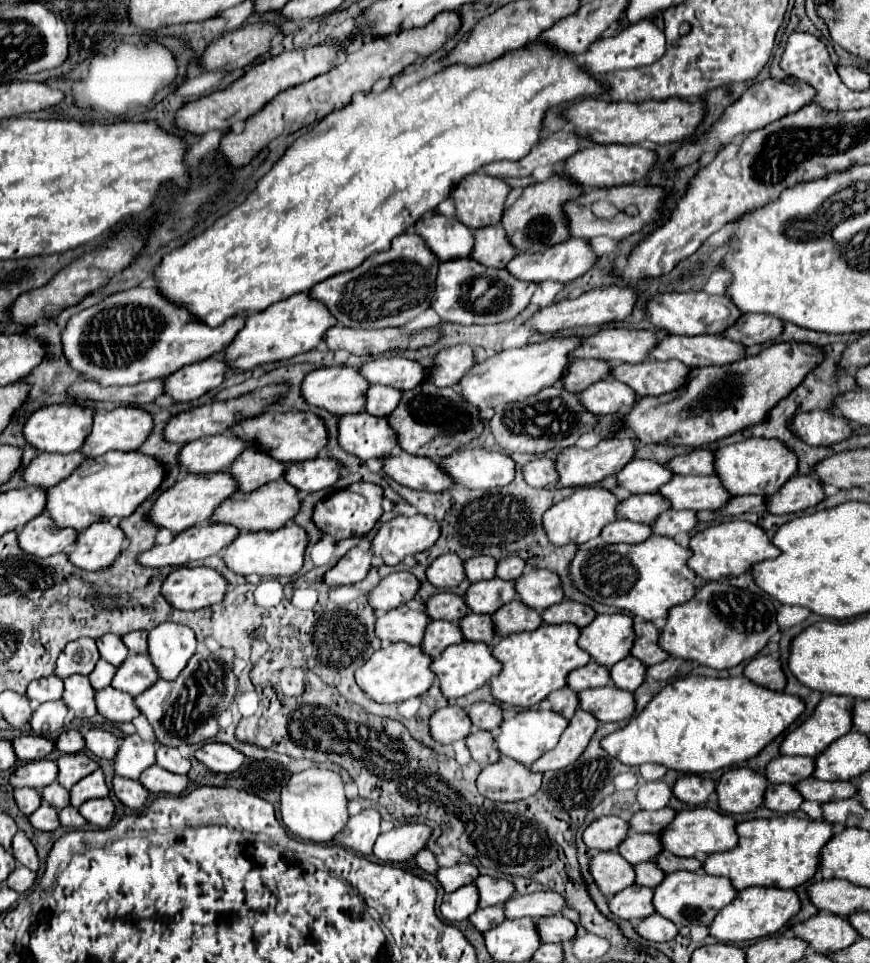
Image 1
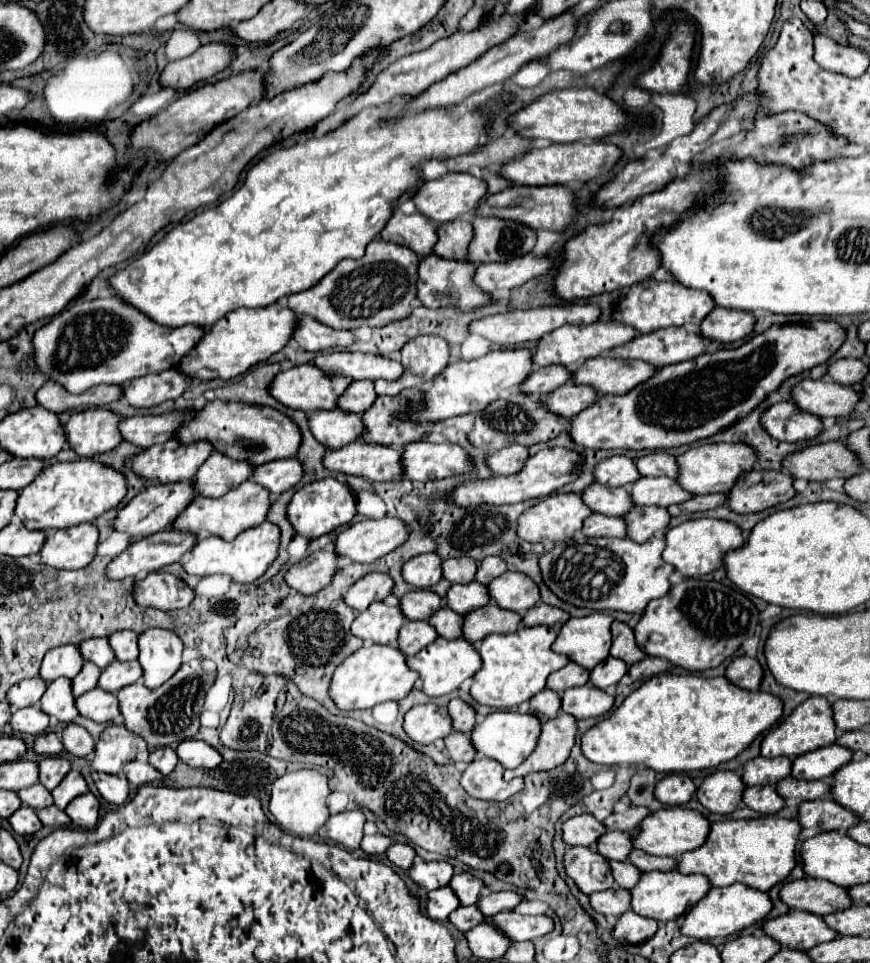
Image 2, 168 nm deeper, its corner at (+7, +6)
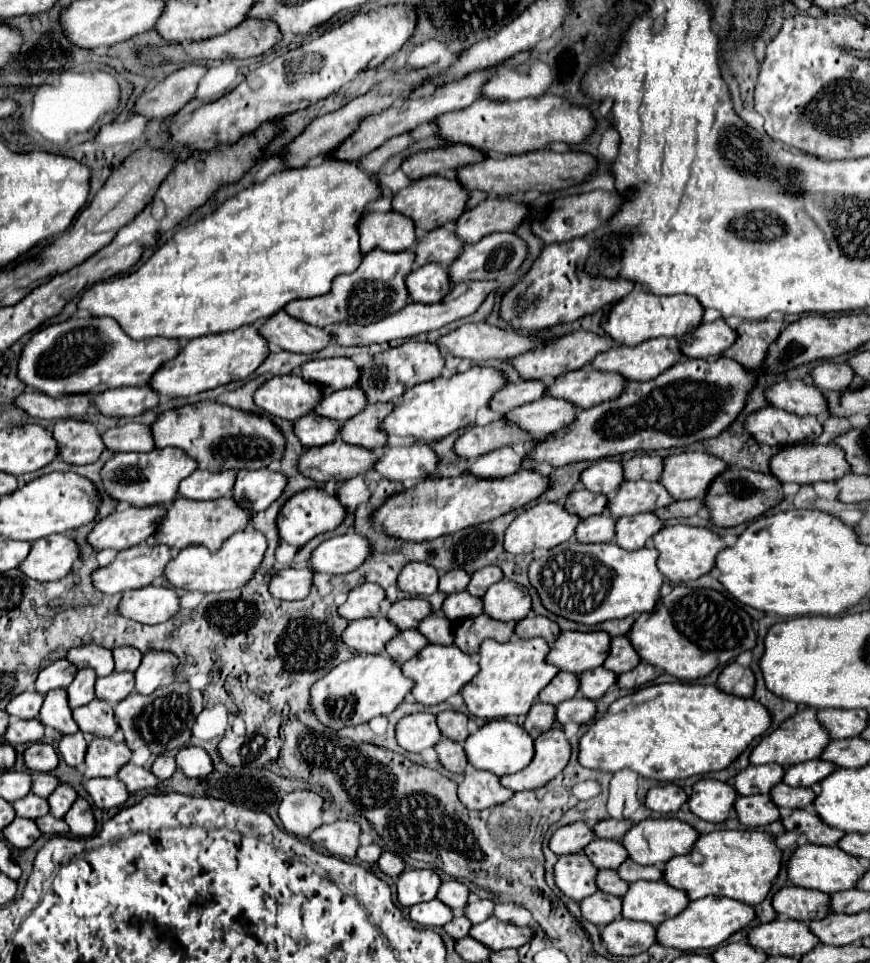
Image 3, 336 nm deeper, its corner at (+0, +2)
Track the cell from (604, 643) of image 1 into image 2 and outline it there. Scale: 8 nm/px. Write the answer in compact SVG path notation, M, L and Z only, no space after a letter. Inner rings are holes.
M591 614L591 616L585 616L585 618L569 618L561 626L561 630L557 634L557 640L553 642L551 650L557 652L557 654L565 654L571 662L591 670L609 656L609 648L611 648L609 626L611 626L611 622L613 622L613 618L607 616L607 614Z

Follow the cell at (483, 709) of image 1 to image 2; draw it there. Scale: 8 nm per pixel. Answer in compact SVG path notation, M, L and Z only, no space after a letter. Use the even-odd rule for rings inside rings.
M451 700L447 704L447 712L451 716L451 724L453 724L453 730L457 732L463 732L463 734L469 734L475 726L475 712L469 704L465 704L463 700Z

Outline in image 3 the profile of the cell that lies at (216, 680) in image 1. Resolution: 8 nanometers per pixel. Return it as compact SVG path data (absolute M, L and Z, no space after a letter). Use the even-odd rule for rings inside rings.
M174 680L168 686L158 688L156 692L144 696L140 692L128 694L118 706L116 706L116 720L120 728L124 730L126 744L130 750L138 750L146 746L152 754L164 754L180 750L182 746L190 744L192 738L192 726L202 712L202 692L192 690L188 682Z

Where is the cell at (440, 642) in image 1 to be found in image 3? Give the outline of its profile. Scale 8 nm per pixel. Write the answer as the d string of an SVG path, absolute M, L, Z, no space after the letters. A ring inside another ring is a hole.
M404 630L404 632L398 632L394 640L390 640L390 644L386 646L386 654L394 662L404 664L406 660L414 658L428 644L430 642L426 640L426 636L422 636L418 630Z

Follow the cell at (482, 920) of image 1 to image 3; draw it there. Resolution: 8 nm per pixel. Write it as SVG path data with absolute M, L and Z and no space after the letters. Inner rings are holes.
M458 914L458 916L454 916L454 920L450 920L448 924L444 924L444 930L446 930L450 936L454 936L456 940L466 938L468 932L470 932L470 928L472 928L472 922L468 920L466 914Z

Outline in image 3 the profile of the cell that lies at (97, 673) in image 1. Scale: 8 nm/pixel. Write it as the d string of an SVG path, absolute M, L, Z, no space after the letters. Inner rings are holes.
M92 668L78 670L74 682L66 688L70 708L78 708L78 706L84 706L84 704L92 702L96 698L94 684L96 684L96 672L92 672Z

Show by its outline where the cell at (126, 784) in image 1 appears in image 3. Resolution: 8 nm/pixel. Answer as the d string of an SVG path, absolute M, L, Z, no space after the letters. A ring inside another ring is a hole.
M90 778L84 786L98 808L122 806L128 800L128 790L118 778Z

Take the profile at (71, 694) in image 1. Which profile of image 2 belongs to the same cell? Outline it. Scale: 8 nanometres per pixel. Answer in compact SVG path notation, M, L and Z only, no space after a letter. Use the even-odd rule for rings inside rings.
M57 678L47 684L47 690L41 698L41 710L47 716L55 716L59 722L73 722L79 712L75 710L75 698L71 694L71 680Z

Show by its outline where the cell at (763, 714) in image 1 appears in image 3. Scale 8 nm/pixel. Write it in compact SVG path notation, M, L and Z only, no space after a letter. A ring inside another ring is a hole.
M668 682L654 684L624 698L618 698L608 712L596 720L588 732L580 738L580 764L594 770L618 772L630 768L644 778L654 778L660 782L674 782L698 774L708 774L712 770L724 770L730 766L758 736L770 728L770 712L754 702L752 698L738 698L726 694L716 686Z

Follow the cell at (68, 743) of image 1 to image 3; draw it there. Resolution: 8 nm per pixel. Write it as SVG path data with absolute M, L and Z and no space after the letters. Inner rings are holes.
M36 742L24 752L24 762L34 772L52 772L58 766L58 754L50 744Z

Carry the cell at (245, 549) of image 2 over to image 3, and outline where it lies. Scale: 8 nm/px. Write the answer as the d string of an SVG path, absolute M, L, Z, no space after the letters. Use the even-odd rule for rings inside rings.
M246 528L230 536L230 540L226 540L216 554L210 554L208 548L202 548L202 546L190 546L190 548L178 550L174 558L168 562L164 576L170 580L172 586L184 588L184 590L200 590L200 592L236 590L256 574L256 570L264 560L266 548L268 548L266 536L262 532L256 532L254 528Z

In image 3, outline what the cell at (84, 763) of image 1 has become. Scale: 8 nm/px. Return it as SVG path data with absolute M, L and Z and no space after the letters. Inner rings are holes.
M36 774L34 784L32 784L32 792L42 798L48 798L58 784L60 784L60 780L52 774Z

